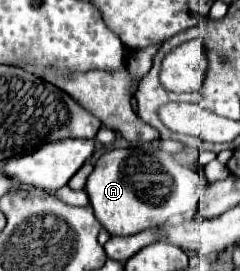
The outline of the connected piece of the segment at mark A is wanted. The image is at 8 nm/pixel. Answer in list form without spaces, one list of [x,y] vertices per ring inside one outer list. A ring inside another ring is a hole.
[[[137,146],[105,152],[87,178],[85,192],[97,220],[111,236],[131,236],[147,228],[161,226],[173,216],[191,216],[195,210],[193,204],[201,194],[201,178],[195,168],[181,166],[173,154],[161,152],[159,148],[145,150]],[[185,190],[191,190],[193,194]],[[185,198],[191,198],[191,210],[185,206]]]

